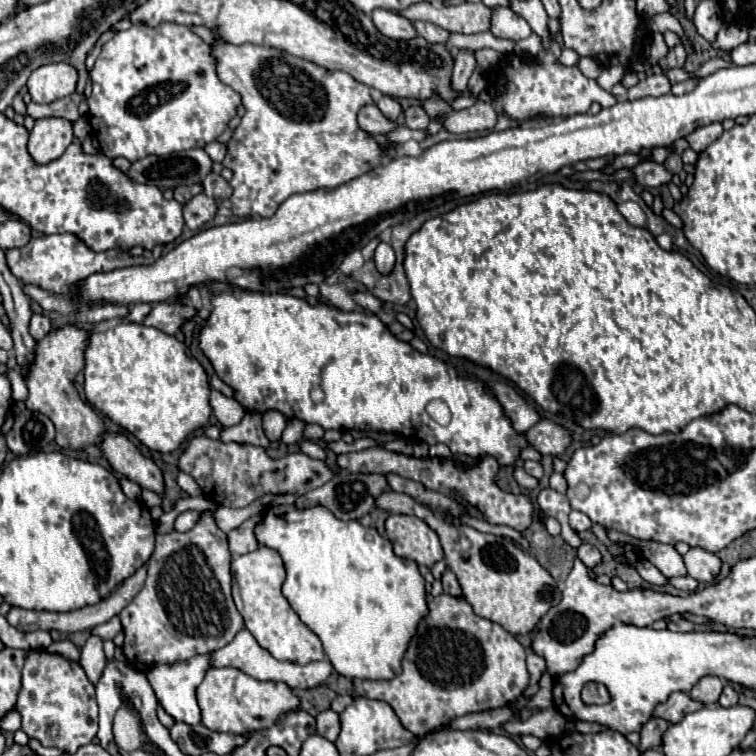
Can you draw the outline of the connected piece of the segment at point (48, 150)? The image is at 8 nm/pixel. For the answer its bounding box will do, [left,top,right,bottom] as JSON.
[28,116,74,164]

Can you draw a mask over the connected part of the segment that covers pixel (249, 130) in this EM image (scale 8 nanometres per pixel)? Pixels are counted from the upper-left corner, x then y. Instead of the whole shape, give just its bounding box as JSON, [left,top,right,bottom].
[210,28,382,218]

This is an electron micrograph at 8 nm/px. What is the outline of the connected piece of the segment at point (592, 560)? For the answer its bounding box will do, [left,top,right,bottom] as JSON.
[578,544,602,568]

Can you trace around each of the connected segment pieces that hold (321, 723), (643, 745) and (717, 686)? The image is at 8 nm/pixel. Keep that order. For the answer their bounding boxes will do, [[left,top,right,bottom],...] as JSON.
[[316,710,340,742],[640,718,670,752],[688,676,722,706]]

